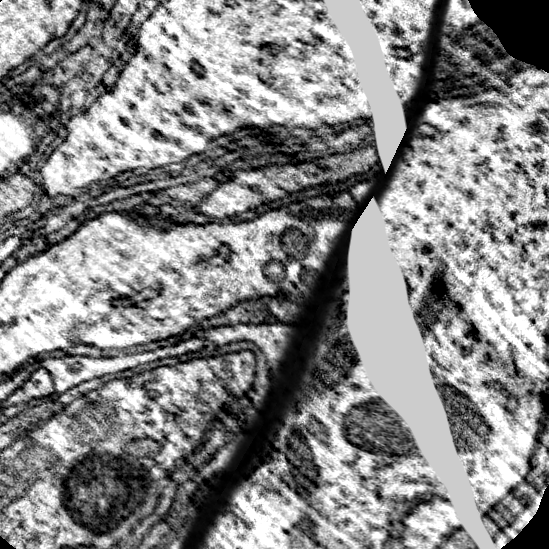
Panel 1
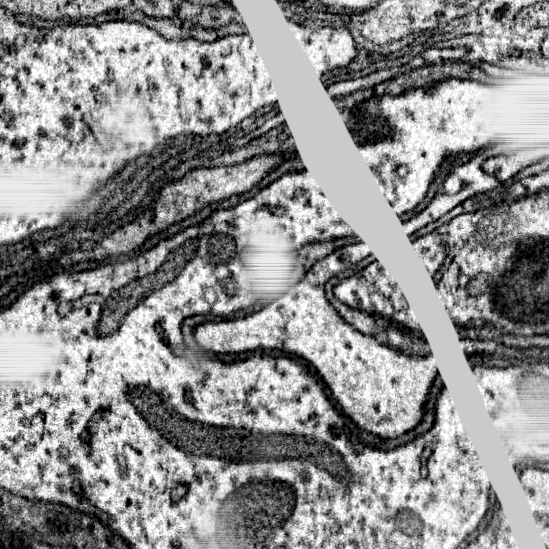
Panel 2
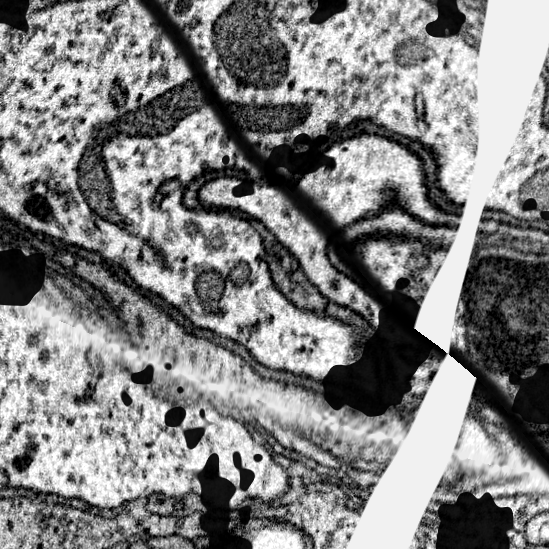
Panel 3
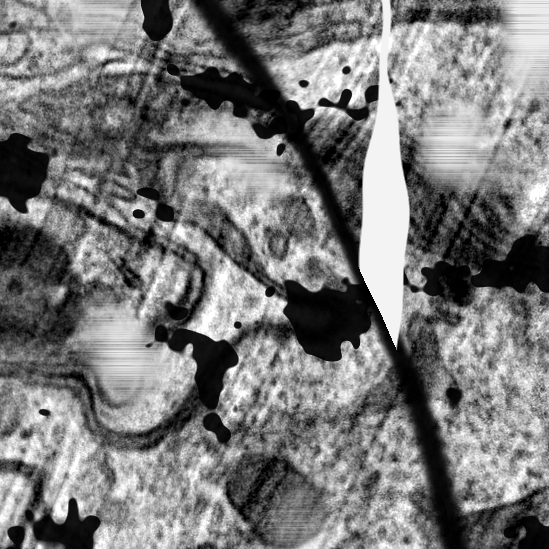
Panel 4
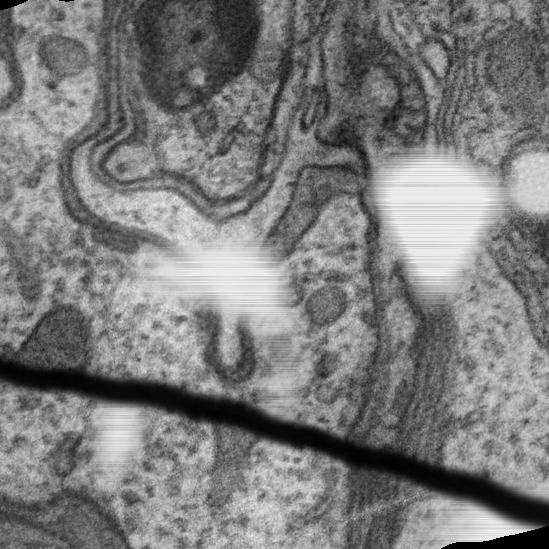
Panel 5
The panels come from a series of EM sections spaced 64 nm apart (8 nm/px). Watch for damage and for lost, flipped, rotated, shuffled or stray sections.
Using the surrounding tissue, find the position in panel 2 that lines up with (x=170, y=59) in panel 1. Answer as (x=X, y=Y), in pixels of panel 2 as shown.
(x=144, y=66)

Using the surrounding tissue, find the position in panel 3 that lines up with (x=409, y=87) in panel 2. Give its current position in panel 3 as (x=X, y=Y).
(x=354, y=449)

